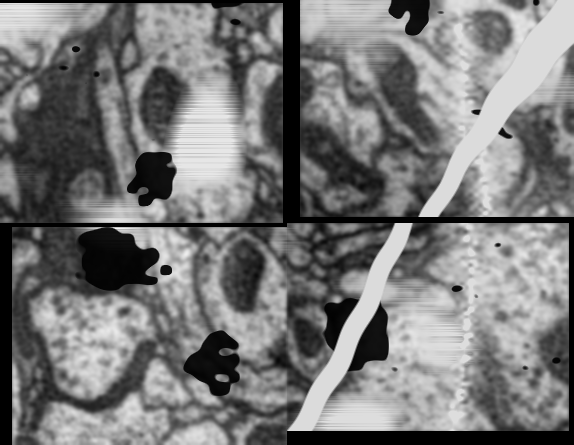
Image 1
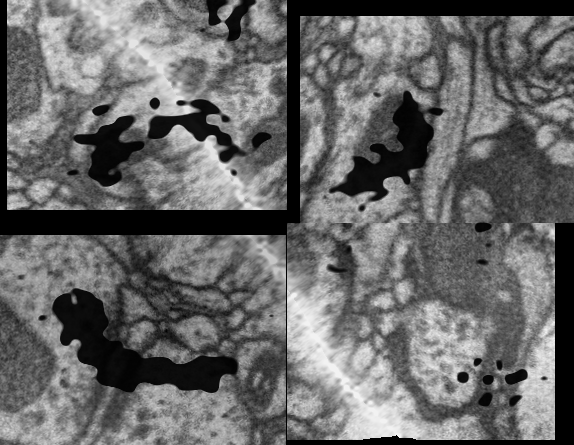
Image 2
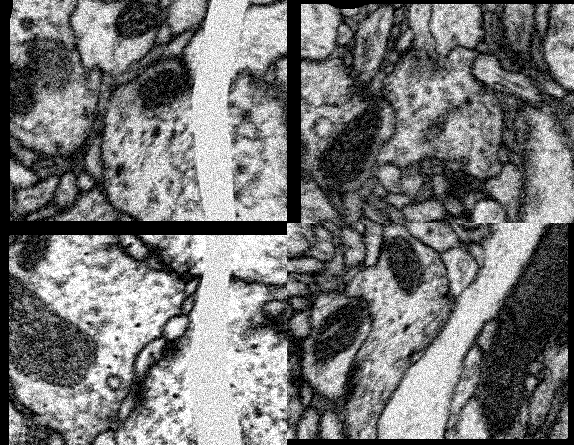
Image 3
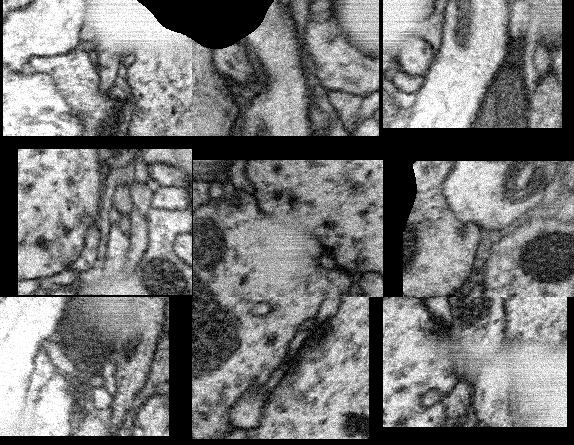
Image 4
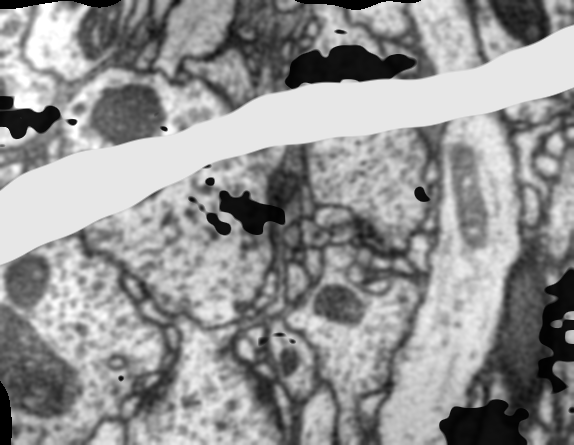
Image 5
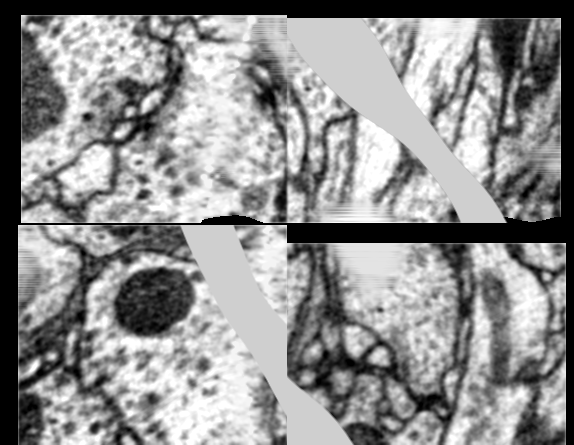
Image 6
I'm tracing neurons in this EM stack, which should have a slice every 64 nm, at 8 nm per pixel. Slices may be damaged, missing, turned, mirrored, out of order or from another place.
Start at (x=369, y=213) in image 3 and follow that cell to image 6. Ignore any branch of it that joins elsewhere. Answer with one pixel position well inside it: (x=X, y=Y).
(x=314, y=356)

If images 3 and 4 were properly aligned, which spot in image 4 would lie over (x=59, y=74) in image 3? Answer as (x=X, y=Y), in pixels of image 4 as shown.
(x=438, y=236)

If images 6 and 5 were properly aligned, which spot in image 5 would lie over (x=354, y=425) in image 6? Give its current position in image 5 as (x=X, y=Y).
(x=326, y=290)

